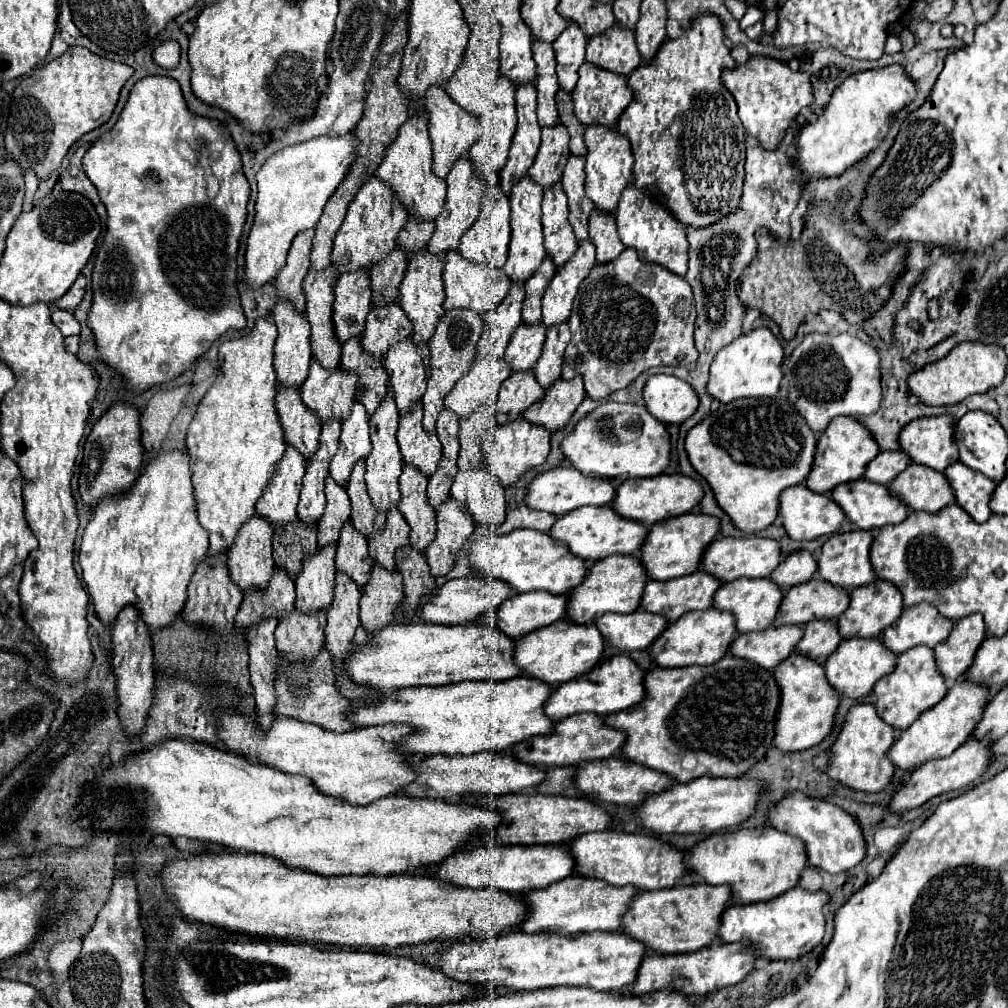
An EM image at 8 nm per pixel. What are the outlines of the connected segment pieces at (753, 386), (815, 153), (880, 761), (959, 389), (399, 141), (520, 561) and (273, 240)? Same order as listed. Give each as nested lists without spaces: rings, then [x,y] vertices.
[[[754,328],[716,354],[710,368],[708,392],[712,394],[712,398],[724,404],[736,398],[774,396],[780,390],[780,382],[782,382],[782,360],[784,360],[784,350],[780,340],[772,334],[772,330]]]
[[[886,66],[886,68],[878,68],[878,70],[866,70],[866,72],[856,72],[852,76],[848,76],[832,94],[830,104],[824,108],[822,116],[816,122],[810,122],[802,128],[796,144],[800,148],[796,166],[802,172],[808,172],[808,180],[812,178],[822,178],[822,176],[840,176],[846,168],[850,168],[852,164],[856,164],[858,160],[862,160],[866,154],[870,154],[888,134],[888,130],[892,128],[892,118],[896,116],[896,112],[900,112],[902,108],[906,108],[912,100],[916,98],[916,84],[914,80],[906,74],[904,66]]]
[[[856,704],[854,708],[850,708],[850,712],[846,716],[844,728],[842,728],[838,740],[822,758],[818,756],[816,766],[822,768],[830,778],[834,778],[854,790],[880,792],[890,784],[890,780],[896,772],[896,766],[888,758],[888,750],[894,744],[894,738],[896,738],[894,728],[878,716],[874,704]]]
[[[962,342],[954,346],[944,358],[926,364],[908,378],[910,392],[930,406],[952,406],[972,394],[984,394],[996,388],[1006,376],[1006,354],[1000,344]]]
[[[424,114],[410,118],[400,126],[398,138],[388,148],[376,176],[396,192],[396,198],[410,216],[436,220],[446,202],[446,182],[432,172],[432,146],[428,136],[428,118]]]
[[[528,528],[514,530],[504,536],[480,538],[470,552],[470,564],[476,568],[476,574],[490,574],[492,578],[508,582],[516,594],[530,590],[566,594],[582,584],[590,566],[580,556],[574,556],[564,542],[554,540],[548,532]]]
[[[354,132],[344,136],[318,136],[308,142],[288,146],[276,152],[260,168],[256,218],[248,236],[246,248],[246,278],[250,288],[260,288],[274,280],[286,264],[292,240],[302,230],[308,230],[320,218],[328,198],[336,192],[340,182],[352,168],[356,158],[358,138]]]

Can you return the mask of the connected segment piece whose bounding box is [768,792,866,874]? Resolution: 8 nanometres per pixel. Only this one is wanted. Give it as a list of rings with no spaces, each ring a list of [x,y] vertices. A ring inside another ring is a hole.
[[[792,792],[792,796],[786,796],[782,802],[778,802],[776,808],[768,810],[768,822],[778,830],[800,836],[806,844],[808,864],[826,870],[828,874],[850,870],[866,856],[866,842],[858,820],[844,808],[826,800],[816,800],[804,796],[802,792]]]

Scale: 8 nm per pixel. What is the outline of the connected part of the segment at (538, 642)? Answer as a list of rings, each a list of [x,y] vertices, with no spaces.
[[[568,620],[552,622],[540,630],[534,630],[516,640],[514,660],[520,664],[526,676],[546,680],[550,686],[560,686],[576,676],[590,672],[604,654],[604,636],[594,624],[572,624]]]

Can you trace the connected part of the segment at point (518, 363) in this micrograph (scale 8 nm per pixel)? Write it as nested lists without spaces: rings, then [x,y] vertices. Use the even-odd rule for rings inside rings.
[[[522,324],[520,330],[514,332],[504,354],[504,360],[512,372],[528,372],[536,366],[544,348],[544,336],[546,336],[544,324],[538,326]]]

